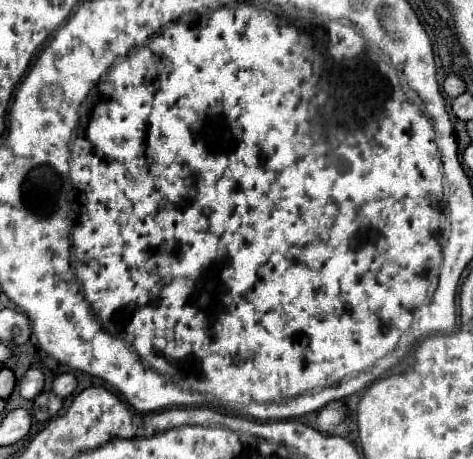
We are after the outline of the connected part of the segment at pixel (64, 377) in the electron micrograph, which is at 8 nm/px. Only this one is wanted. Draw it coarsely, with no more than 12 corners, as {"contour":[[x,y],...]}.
{"contour":[[71,372],[59,374],[51,384],[57,396],[69,398],[77,388]]}

